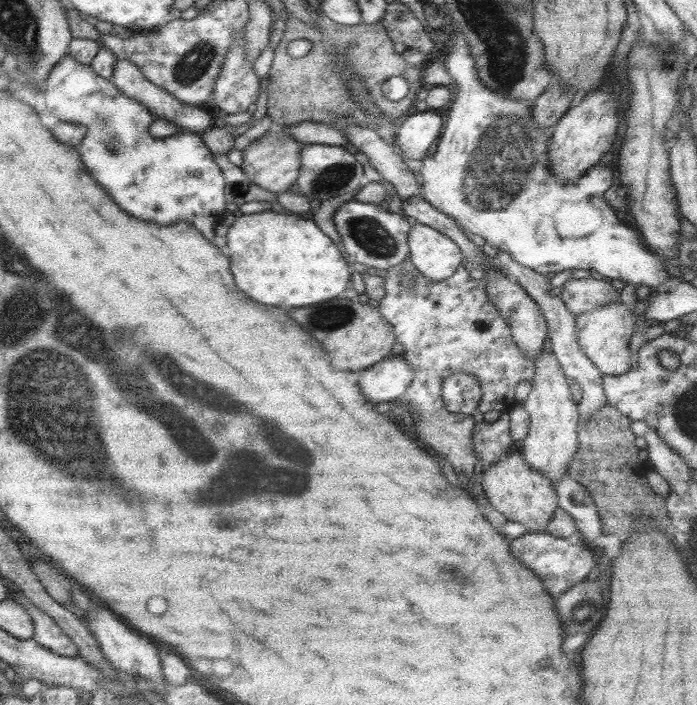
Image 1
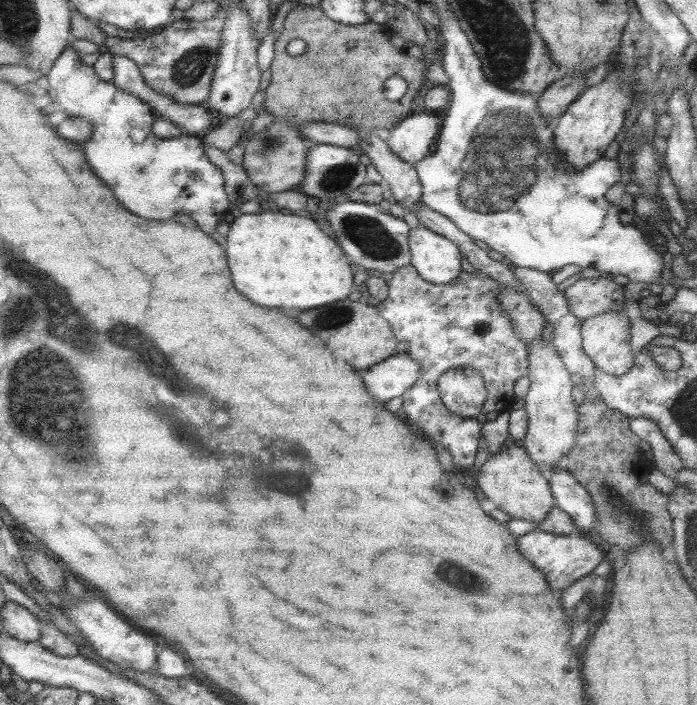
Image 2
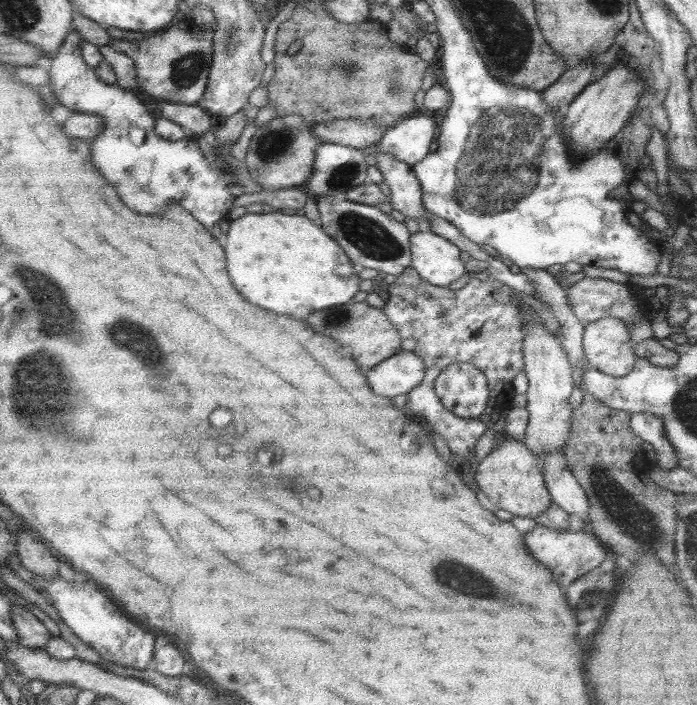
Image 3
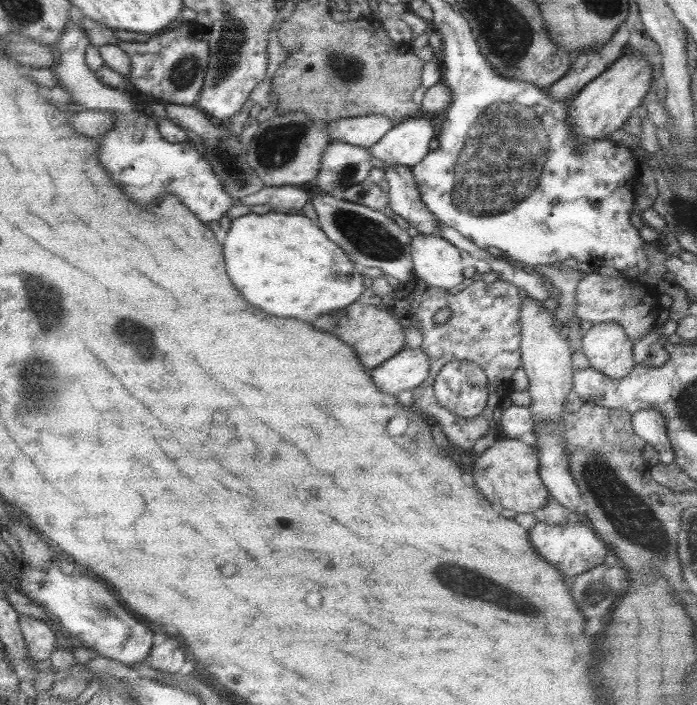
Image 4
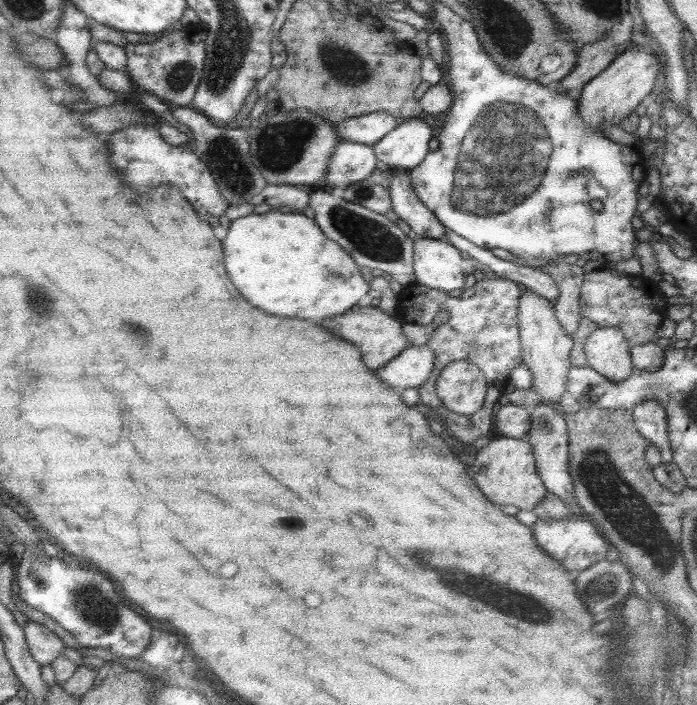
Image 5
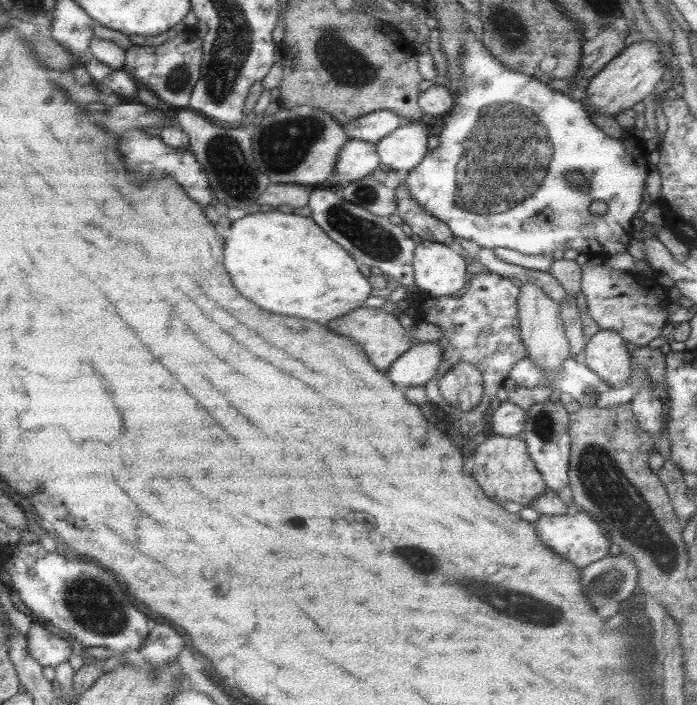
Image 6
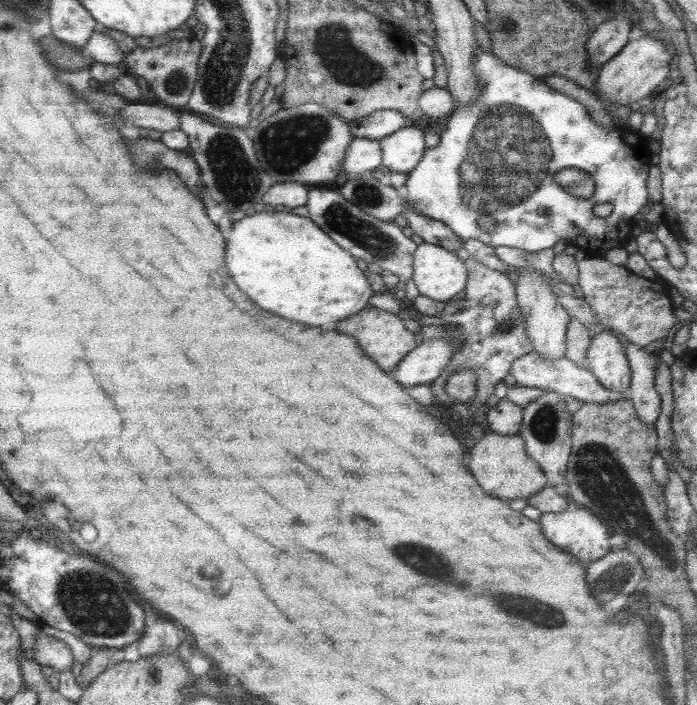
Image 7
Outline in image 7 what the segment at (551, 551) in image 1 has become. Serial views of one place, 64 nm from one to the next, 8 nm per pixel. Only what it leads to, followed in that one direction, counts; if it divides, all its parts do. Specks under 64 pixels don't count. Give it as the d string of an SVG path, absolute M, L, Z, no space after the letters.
M568 507L559 512L541 513L539 516L539 528L547 541L559 547L561 551L575 557L579 563L588 565L590 562L599 560L609 552L609 536L611 533L605 527L598 516L593 515L583 507Z

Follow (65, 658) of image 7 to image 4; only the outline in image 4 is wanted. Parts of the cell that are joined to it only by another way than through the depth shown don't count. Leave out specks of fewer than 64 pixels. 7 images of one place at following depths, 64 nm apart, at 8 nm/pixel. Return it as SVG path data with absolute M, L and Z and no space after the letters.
M17 614L17 625L30 658L39 663L47 662L49 652L53 652L57 644L51 629L43 621L21 614Z

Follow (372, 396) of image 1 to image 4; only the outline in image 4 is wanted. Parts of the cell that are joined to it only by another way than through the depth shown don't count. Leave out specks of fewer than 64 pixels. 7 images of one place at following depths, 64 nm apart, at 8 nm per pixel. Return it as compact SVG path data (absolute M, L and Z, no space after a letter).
M403 348L389 360L371 369L371 378L381 392L397 396L403 390L412 390L419 386L427 376L429 359L423 349Z

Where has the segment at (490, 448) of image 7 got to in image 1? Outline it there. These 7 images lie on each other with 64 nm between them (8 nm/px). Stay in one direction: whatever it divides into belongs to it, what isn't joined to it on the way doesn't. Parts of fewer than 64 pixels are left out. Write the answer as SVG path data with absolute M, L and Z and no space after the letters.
M517 445L503 459L493 461L484 468L481 474L481 488L491 508L503 514L506 520L522 524L525 533L545 532L547 521L558 507L552 482L528 468Z

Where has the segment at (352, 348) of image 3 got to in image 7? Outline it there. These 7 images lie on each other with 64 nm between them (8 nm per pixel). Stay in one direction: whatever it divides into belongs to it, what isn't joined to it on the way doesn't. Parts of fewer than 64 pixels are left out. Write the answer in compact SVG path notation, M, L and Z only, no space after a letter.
M375 307L359 311L357 315L348 317L341 320L339 324L335 324L337 332L343 332L347 336L352 336L363 354L389 375L390 372L395 370L399 360L417 346L415 333L405 329L400 315L393 315Z

